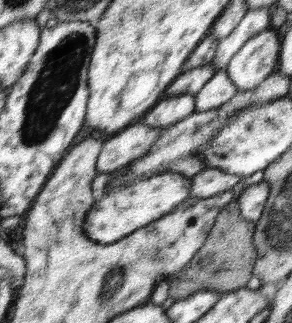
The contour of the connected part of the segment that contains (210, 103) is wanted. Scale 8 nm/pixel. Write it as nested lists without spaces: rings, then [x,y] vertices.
[[[225,70],[212,75],[212,79],[194,95],[196,99],[195,112],[207,112],[216,109],[230,101],[237,92],[236,86],[230,80]]]

